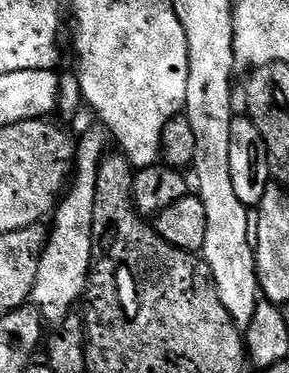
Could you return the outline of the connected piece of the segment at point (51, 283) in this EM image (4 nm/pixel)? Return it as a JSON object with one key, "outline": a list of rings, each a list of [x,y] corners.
{"outline":[[[96,124],[96,127],[85,132],[81,138],[78,138],[76,142],[76,157],[74,159],[74,173],[70,179],[70,185],[65,189],[55,211],[54,211],[54,219],[56,218],[56,223],[53,224],[52,230],[50,226],[50,233],[47,235],[44,250],[40,253],[40,263],[38,264],[38,272],[36,273],[36,283],[34,284],[34,288],[32,289],[32,297],[30,299],[31,305],[35,306],[45,323],[48,324],[59,324],[64,321],[65,318],[68,317],[69,314],[73,313],[76,301],[83,299],[85,297],[87,288],[88,288],[88,273],[92,270],[92,225],[94,224],[94,184],[98,184],[98,168],[100,167],[100,161],[104,158],[104,155],[107,153],[108,147],[107,144],[110,144],[110,134],[109,131],[102,127],[101,125]]]}

